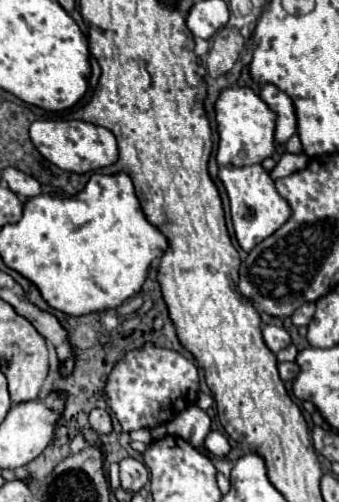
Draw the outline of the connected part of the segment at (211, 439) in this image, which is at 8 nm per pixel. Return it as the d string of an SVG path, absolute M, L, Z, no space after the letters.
M210 432L204 444L206 444L206 448L208 448L212 454L216 454L216 456L220 456L220 458L224 458L224 456L230 452L230 444L228 444L226 436L222 436L220 432Z

